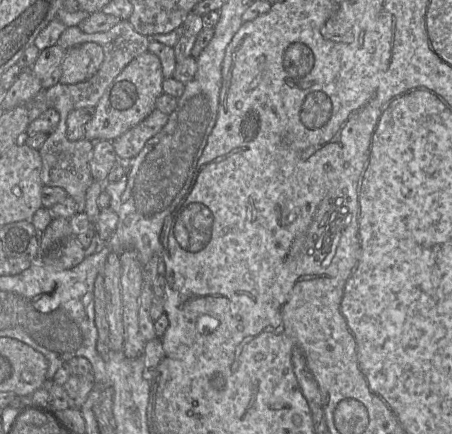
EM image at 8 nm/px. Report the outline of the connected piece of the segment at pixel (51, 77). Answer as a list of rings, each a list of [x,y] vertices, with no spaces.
[[[55,44],[42,50],[31,67],[34,75],[39,79],[43,90],[47,90],[59,82],[62,61],[67,50]]]

